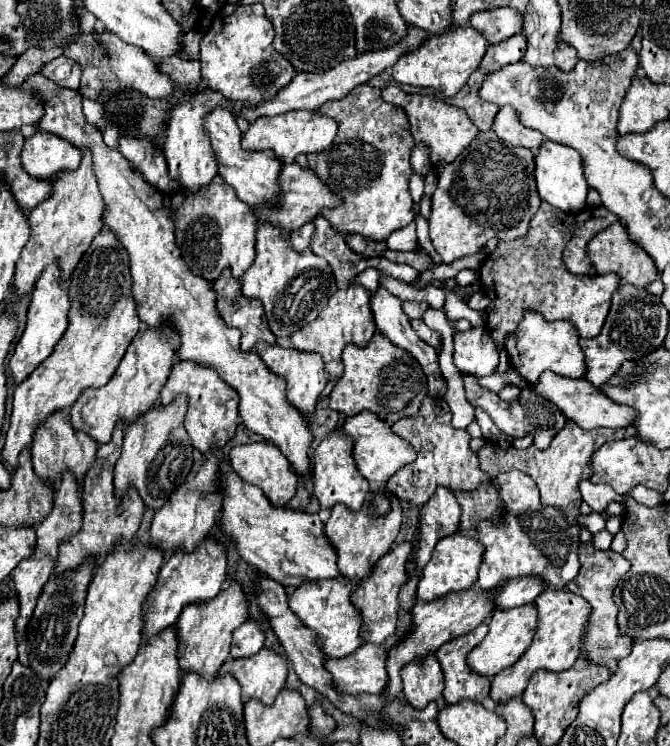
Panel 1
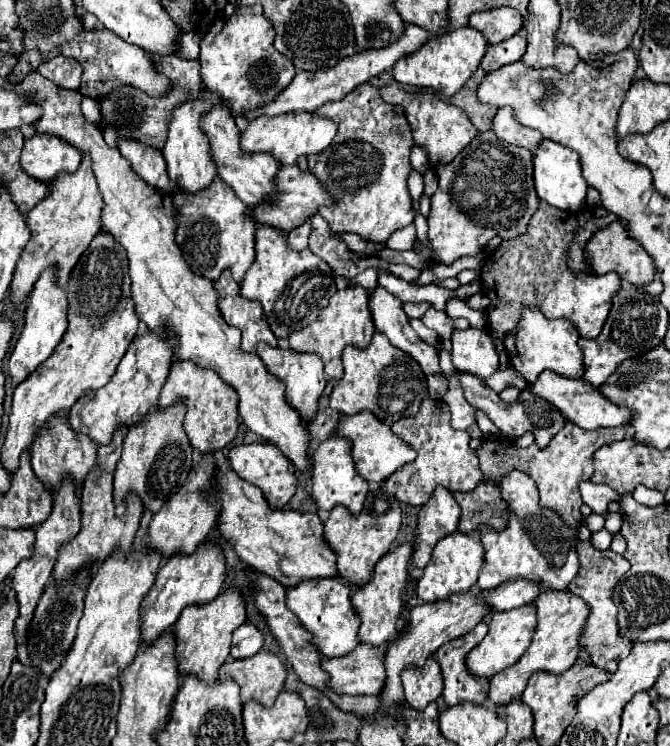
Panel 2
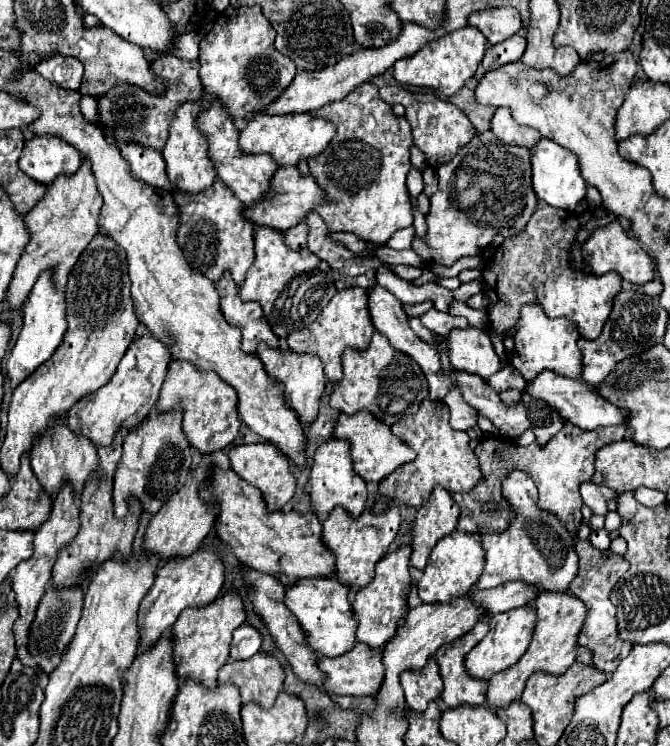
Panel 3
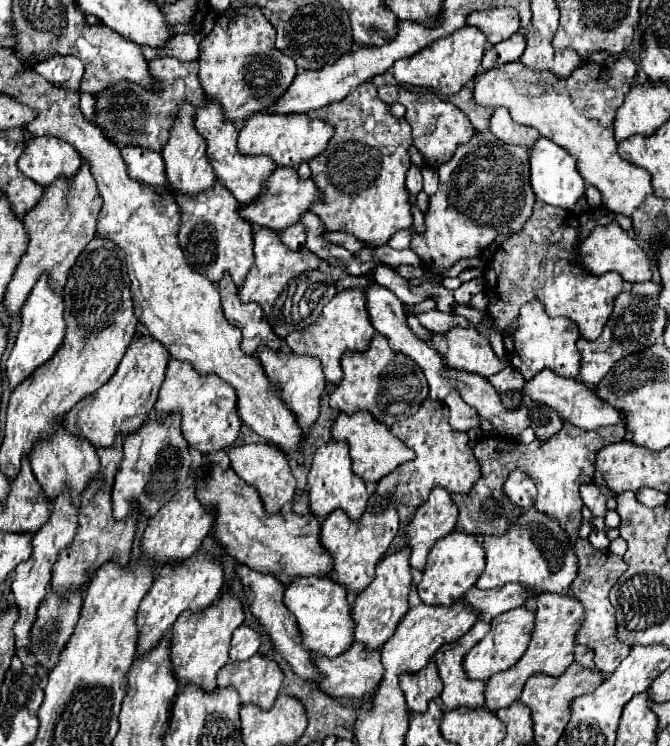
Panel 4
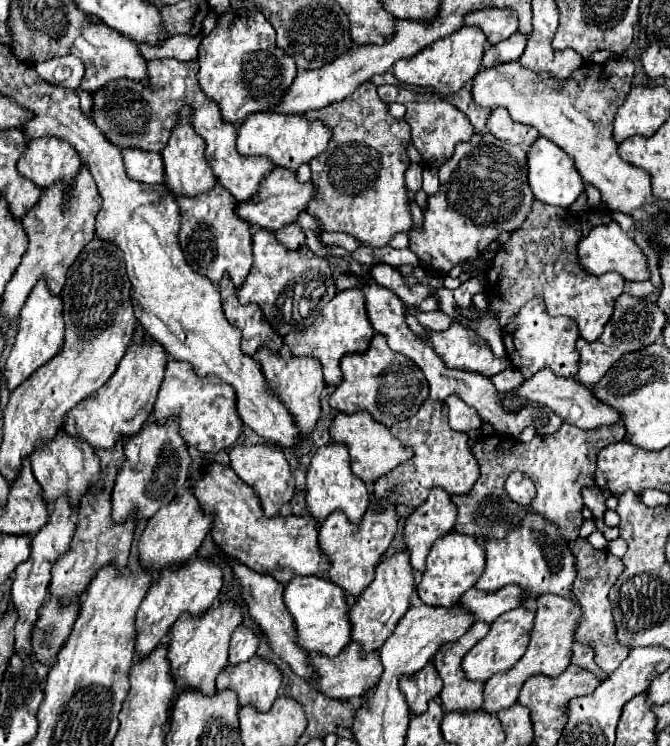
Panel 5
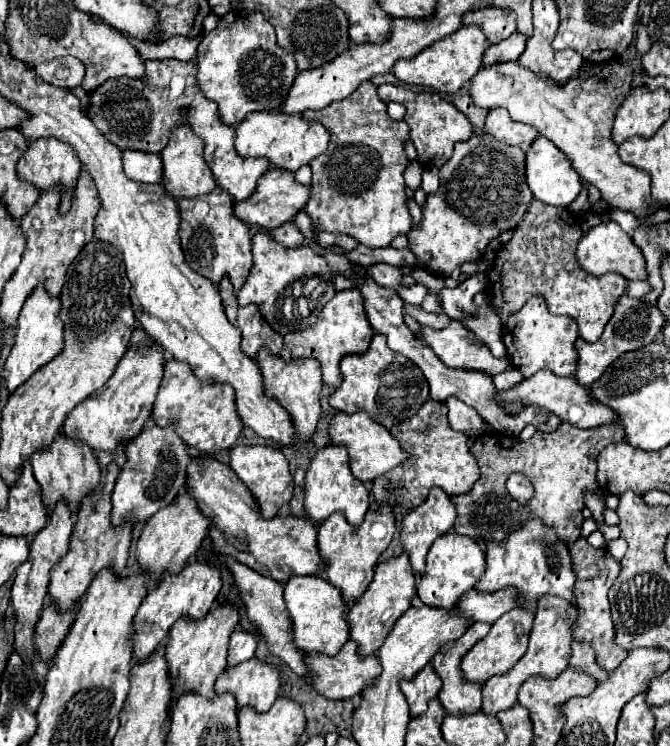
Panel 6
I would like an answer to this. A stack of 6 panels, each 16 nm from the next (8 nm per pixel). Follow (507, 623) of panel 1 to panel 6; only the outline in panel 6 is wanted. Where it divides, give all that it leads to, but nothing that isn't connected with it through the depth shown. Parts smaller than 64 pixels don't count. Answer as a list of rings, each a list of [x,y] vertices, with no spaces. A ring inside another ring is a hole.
[[[514,608],[514,610],[506,612],[504,616],[500,616],[500,620],[496,620],[492,624],[490,632],[480,642],[476,642],[474,648],[462,658],[462,672],[464,672],[466,680],[486,682],[494,674],[508,672],[526,652],[532,622],[534,622],[534,612],[524,612],[524,608]]]

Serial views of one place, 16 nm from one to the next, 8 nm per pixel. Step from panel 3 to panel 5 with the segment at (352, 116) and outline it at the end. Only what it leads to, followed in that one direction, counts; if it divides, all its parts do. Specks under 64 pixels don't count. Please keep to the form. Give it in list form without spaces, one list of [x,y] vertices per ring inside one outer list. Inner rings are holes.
[[[372,82],[360,84],[350,96],[328,104],[320,110],[306,112],[310,120],[322,120],[334,134],[326,154],[312,158],[312,182],[316,184],[316,200],[308,206],[326,232],[346,232],[364,246],[386,246],[394,234],[412,228],[412,214],[404,172],[410,166],[406,154],[410,126],[406,120],[396,120],[388,112],[388,104],[378,98]]]

